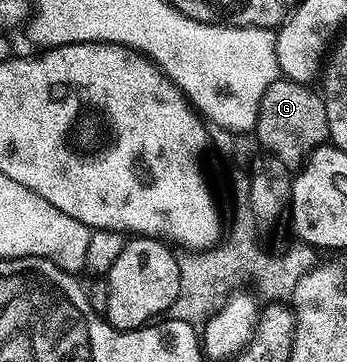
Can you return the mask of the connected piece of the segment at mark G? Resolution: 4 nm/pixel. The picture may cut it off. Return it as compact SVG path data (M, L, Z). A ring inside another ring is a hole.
M279 77L266 89L266 94L259 104L259 118L256 120L254 134L261 148L274 156L283 166L290 171L299 170L320 145L327 144L329 140L329 120L326 117L326 107L323 96L316 90L311 90L305 82L292 81L285 77Z

